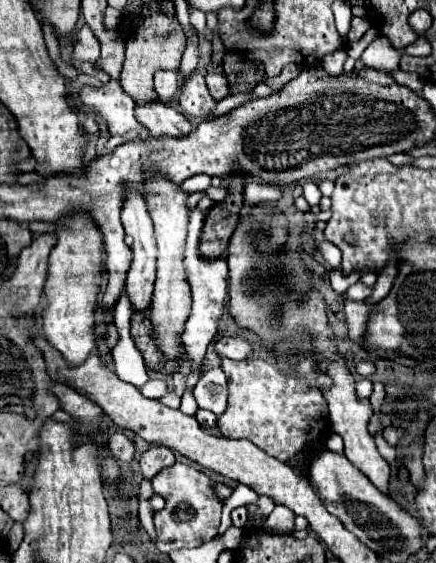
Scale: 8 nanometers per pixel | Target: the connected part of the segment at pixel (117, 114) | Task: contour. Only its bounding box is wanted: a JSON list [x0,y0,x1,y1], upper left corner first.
[77,79,149,141]

